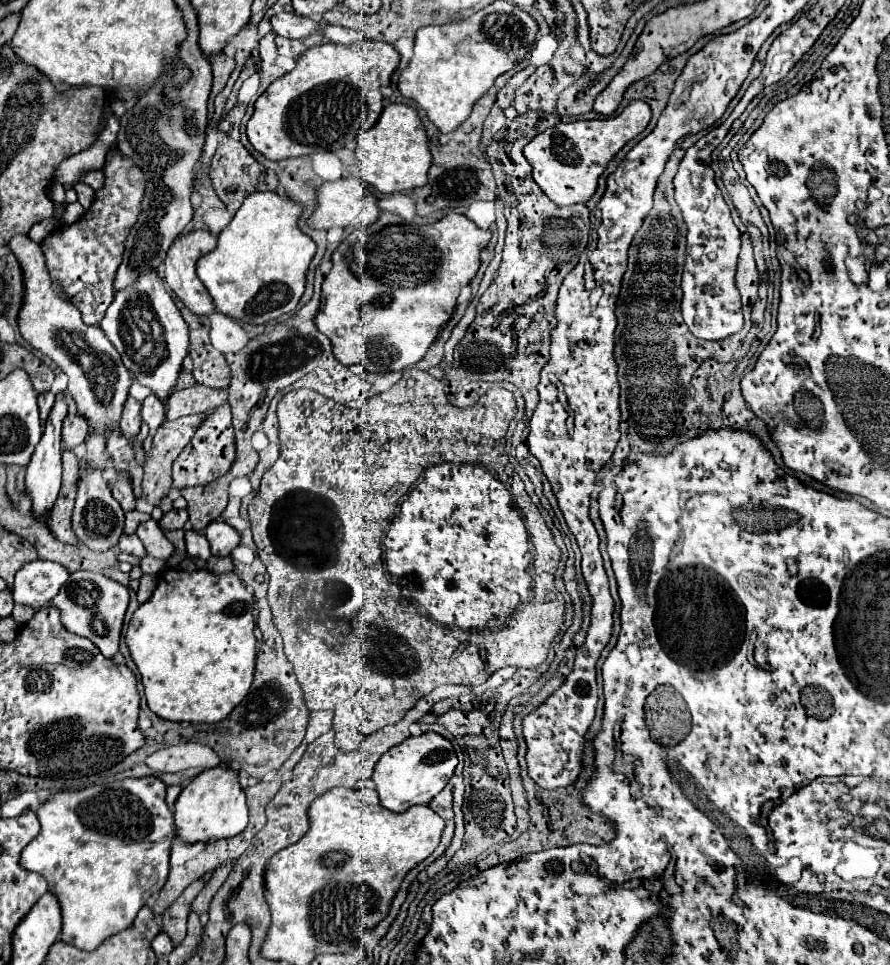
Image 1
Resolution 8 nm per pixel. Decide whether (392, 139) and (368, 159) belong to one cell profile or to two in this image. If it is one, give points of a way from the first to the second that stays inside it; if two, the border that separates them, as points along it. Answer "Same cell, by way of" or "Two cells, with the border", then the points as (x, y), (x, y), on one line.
Same cell, by way of (381, 150)

